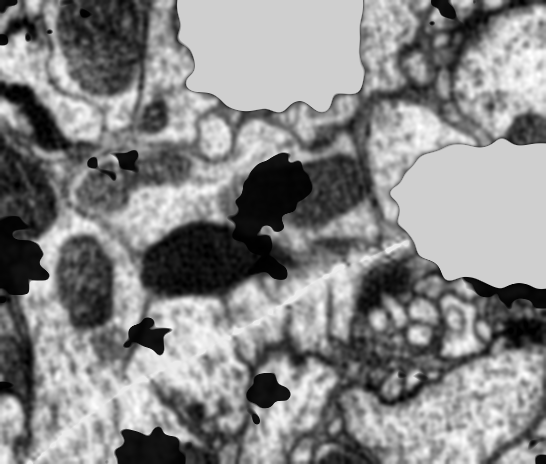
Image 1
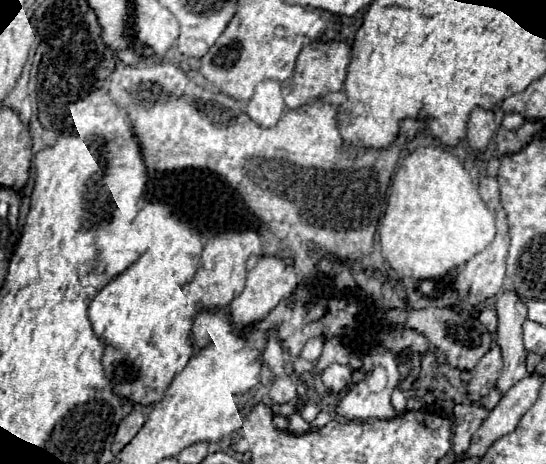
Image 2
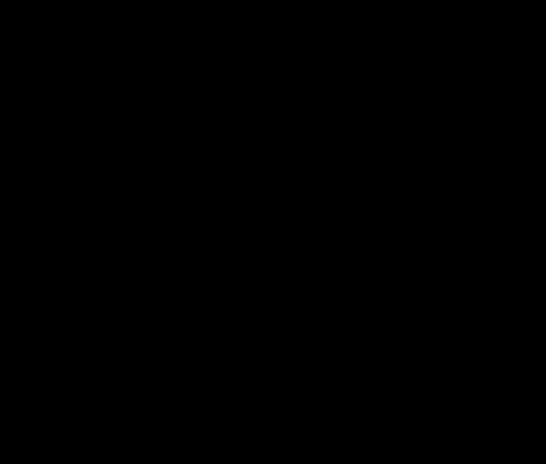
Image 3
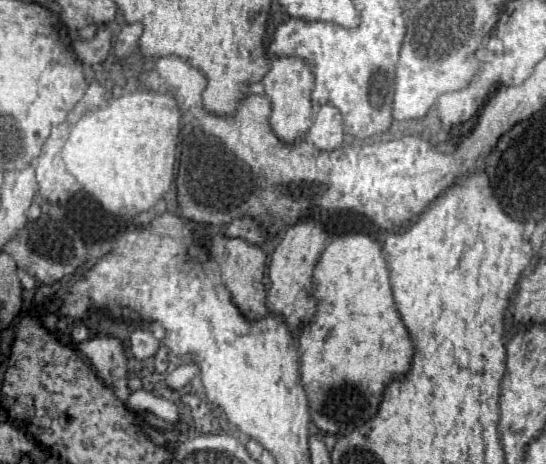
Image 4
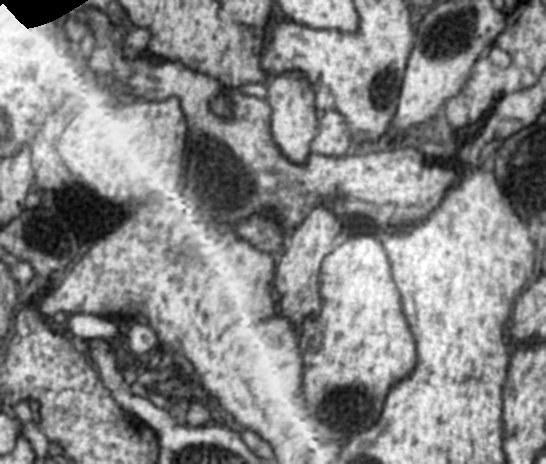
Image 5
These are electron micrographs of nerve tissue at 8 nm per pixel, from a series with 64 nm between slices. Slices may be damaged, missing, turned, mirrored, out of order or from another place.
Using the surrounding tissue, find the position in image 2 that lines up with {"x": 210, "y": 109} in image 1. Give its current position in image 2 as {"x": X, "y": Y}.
{"x": 276, "y": 78}

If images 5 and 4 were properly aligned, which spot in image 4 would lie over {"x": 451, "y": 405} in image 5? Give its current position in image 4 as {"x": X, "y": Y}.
{"x": 446, "y": 397}

